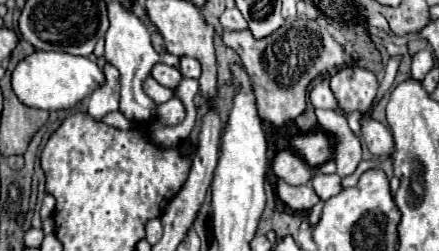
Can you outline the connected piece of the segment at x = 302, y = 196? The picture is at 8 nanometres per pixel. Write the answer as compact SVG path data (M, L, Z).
M279 179L279 183L277 183L277 195L293 211L301 211L301 213L309 211L319 201L317 193L313 191L313 187L309 183L293 187L293 185L287 185L283 179Z

